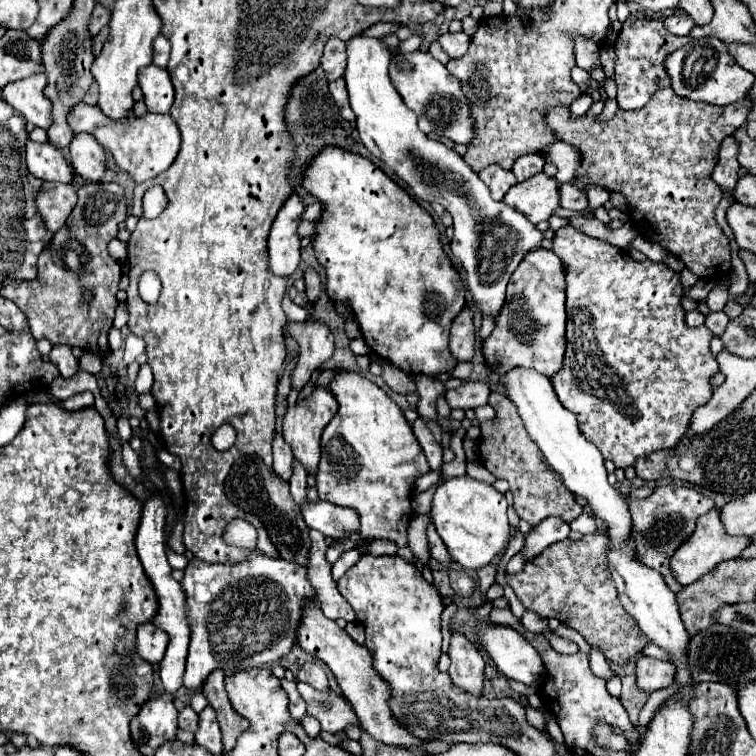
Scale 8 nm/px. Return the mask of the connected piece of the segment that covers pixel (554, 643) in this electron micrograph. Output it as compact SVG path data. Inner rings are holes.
M544 630L544 636L550 642L550 646L560 654L572 655L579 651L579 647L575 642L556 636L552 630Z

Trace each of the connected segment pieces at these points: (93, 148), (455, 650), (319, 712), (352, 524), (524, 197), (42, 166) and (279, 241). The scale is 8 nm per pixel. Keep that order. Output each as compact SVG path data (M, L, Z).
M86 132L74 136L70 144L70 158L76 174L88 182L100 182L106 172L106 152L104 146Z
M460 632L452 634L450 650L452 666L448 670L450 678L456 686L464 688L470 694L482 694L482 682L484 682L484 658L478 652L478 648Z
M298 682L298 692L306 700L306 714L316 718L324 732L344 732L350 724L358 726L350 702L340 692L332 688L320 692L304 682Z
M310 502L302 506L302 516L308 528L320 530L326 538L342 538L348 532L358 530L358 516L350 508L340 508L330 502Z
M540 172L534 178L528 178L526 182L512 186L506 192L504 202L514 210L522 212L534 224L550 220L554 210L560 206L558 180Z
M26 142L26 166L30 174L34 174L40 180L54 180L54 182L72 182L74 172L60 154L56 146L50 146L50 142Z
M292 194L280 208L268 238L270 270L278 276L290 276L300 264L300 236L298 224L304 214L302 198Z

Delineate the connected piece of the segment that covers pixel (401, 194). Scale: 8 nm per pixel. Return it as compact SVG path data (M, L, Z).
M326 148L310 162L304 188L324 206L322 218L316 222L314 250L326 268L328 296L336 302L348 302L370 350L412 376L452 372L458 362L450 354L448 334L452 320L466 304L464 284L444 254L432 216L370 160L340 148Z

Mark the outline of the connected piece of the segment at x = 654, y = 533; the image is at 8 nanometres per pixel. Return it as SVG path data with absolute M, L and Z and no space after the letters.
M672 484L658 486L648 498L642 500L628 496L628 510L632 516L632 542L638 562L658 570L672 592L680 592L682 586L676 582L674 574L670 574L670 558L674 550L694 532L696 518L708 512L710 508L714 508L714 500L688 486L672 486Z

